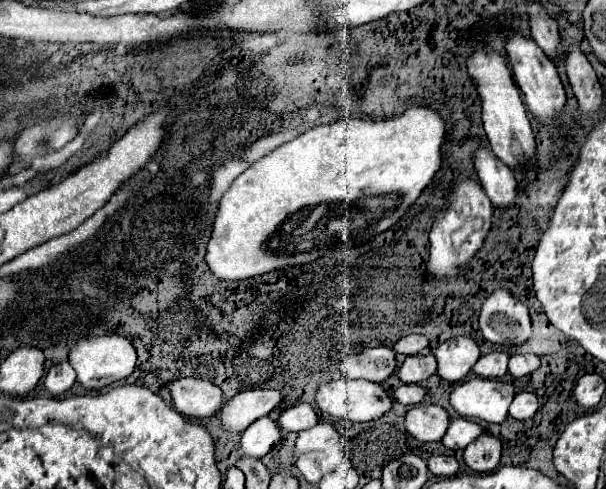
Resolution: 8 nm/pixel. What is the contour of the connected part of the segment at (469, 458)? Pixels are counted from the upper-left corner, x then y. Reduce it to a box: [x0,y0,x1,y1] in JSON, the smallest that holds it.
[462,433,502,473]

